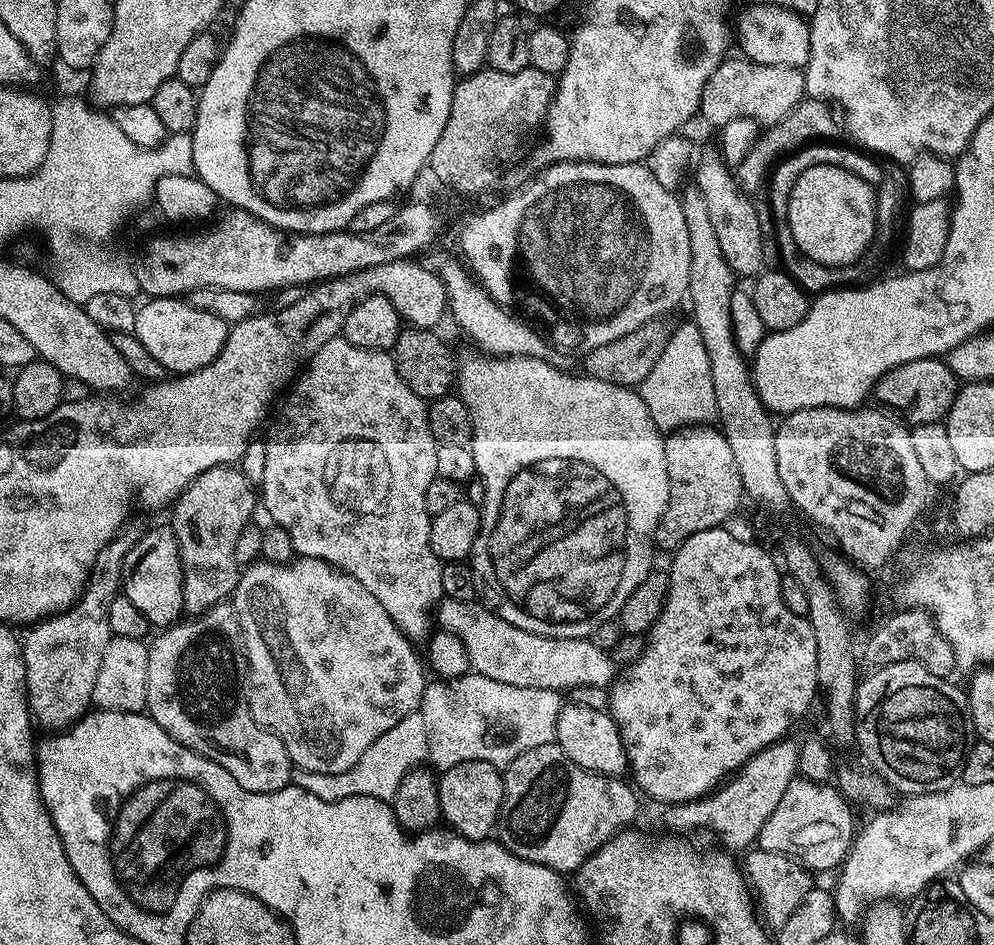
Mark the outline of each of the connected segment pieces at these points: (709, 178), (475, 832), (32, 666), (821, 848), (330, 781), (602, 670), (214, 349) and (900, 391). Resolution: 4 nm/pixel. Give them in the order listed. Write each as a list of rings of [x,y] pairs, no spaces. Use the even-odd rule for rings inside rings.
[[[719,155],[704,156],[695,165],[695,183],[704,192],[706,206],[710,209],[710,223],[714,226],[714,235],[718,237],[718,246],[728,265],[737,277],[755,277],[763,269],[762,231],[758,226],[751,199],[740,191],[733,169]]]
[[[461,762],[439,773],[440,814],[443,823],[457,836],[464,836],[468,840],[489,839],[500,819],[503,797],[504,777],[501,769],[490,762]]]
[[[131,526],[125,527],[119,534],[113,536],[111,542],[98,554],[92,575],[84,585],[80,599],[75,604],[31,625],[27,629],[28,637],[22,640],[22,655],[24,657],[24,687],[28,693],[28,707],[35,723],[48,730],[63,730],[72,727],[81,716],[89,711],[94,694],[94,682],[98,682],[98,670],[102,666],[102,658],[106,654],[106,646],[113,638],[110,630],[110,602],[122,588],[122,573],[126,554],[136,545],[138,532]]]
[[[797,778],[786,786],[782,800],[774,806],[770,818],[760,831],[758,847],[767,852],[782,852],[813,873],[839,869],[848,857],[854,839],[852,812],[839,788],[831,783],[819,784],[813,780]]]
[[[417,710],[406,714],[406,718],[398,722],[398,726],[386,730],[386,734],[382,734],[382,738],[378,738],[378,742],[369,746],[366,754],[362,754],[362,758],[358,758],[358,762],[350,766],[350,770],[342,770],[342,774],[318,774],[301,768],[293,771],[292,784],[326,802],[338,802],[342,798],[355,796],[390,802],[394,794],[398,794],[398,786],[402,786],[402,780],[406,778],[408,771],[423,765],[427,760],[425,723],[422,722],[422,714]]]
[[[445,598],[436,605],[434,620],[443,631],[462,638],[471,671],[495,682],[509,683],[510,686],[571,690],[578,686],[608,688],[618,676],[616,661],[605,649],[594,646],[591,638],[579,640],[534,634],[530,630],[510,626],[499,611],[476,600],[458,602]]]
[[[162,296],[148,298],[136,309],[135,336],[162,362],[169,373],[183,374],[193,372],[210,362],[222,350],[230,327],[227,320],[218,318],[210,312],[203,312],[188,304],[187,299]]]
[[[940,358],[906,362],[890,370],[874,385],[875,399],[880,399],[885,409],[897,420],[908,426],[943,421],[952,409],[956,393],[962,387],[961,381],[950,370],[947,362]]]

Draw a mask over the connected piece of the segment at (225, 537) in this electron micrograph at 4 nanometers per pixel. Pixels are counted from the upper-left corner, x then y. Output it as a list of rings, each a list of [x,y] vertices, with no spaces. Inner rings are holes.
[[[223,464],[222,466],[214,466],[198,474],[198,478],[194,478],[189,482],[183,492],[176,497],[174,503],[171,505],[170,511],[172,511],[172,521],[170,521],[170,527],[176,540],[180,544],[180,561],[184,567],[184,612],[188,614],[199,614],[201,612],[207,612],[208,609],[213,608],[218,603],[227,601],[231,597],[232,593],[236,590],[236,583],[240,581],[240,574],[242,566],[234,558],[234,546],[238,546],[238,534],[242,534],[242,530],[247,526],[248,523],[253,519],[252,515],[255,514],[257,508],[258,512],[258,492],[254,485],[249,482],[246,477],[243,476],[239,467],[229,466]]]

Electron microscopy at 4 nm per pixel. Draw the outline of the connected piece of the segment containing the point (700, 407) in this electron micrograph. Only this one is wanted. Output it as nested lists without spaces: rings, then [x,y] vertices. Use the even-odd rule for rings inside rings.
[[[685,322],[672,328],[672,336],[662,354],[658,354],[654,398],[660,404],[660,421],[656,426],[664,434],[674,432],[677,428],[688,428],[692,424],[708,424],[716,416],[710,354],[706,354],[706,342],[702,342],[702,334],[696,324]]]

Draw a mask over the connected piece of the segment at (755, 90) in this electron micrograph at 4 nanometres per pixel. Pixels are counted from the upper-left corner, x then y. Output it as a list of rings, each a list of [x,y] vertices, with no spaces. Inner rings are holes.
[[[743,58],[732,59],[725,59],[724,63],[718,66],[718,70],[714,70],[702,90],[698,116],[706,123],[721,126],[728,120],[748,118],[760,126],[777,124],[779,120],[786,118],[786,114],[790,114],[795,104],[805,99],[804,74],[801,69],[766,66]]]

